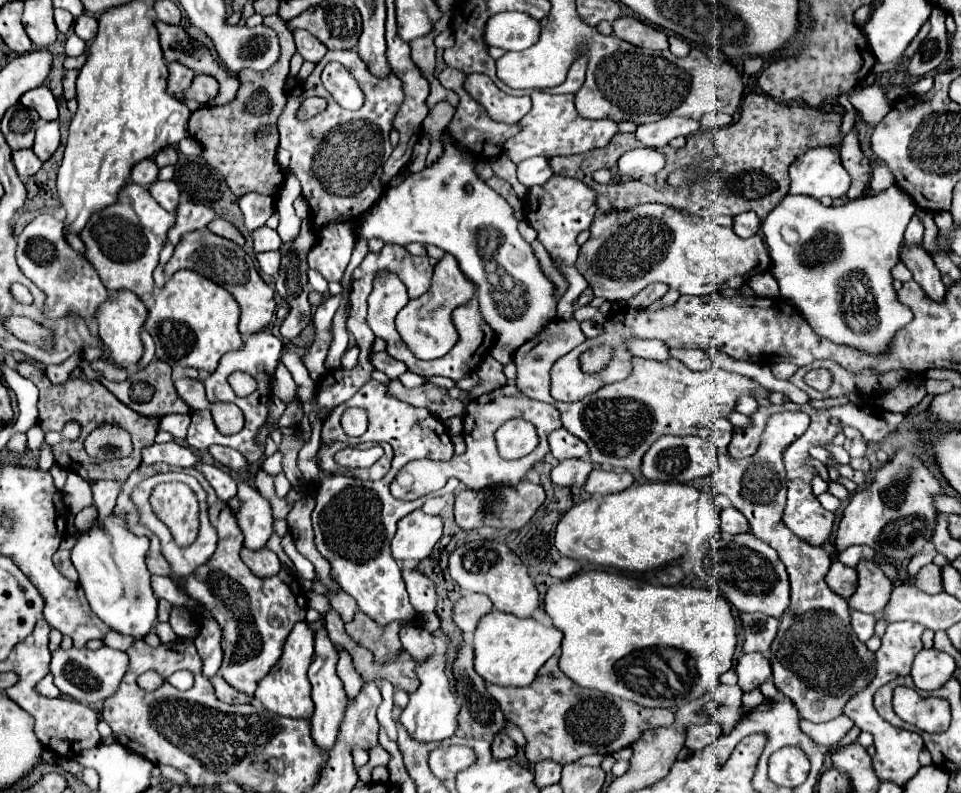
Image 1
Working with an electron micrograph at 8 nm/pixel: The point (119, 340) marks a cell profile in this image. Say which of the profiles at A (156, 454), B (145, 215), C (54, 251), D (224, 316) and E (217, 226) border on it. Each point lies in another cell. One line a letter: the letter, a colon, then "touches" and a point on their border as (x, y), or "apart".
A: apart
B: touches (128, 290)
C: touches (98, 308)
D: touches (145, 319)
E: apart

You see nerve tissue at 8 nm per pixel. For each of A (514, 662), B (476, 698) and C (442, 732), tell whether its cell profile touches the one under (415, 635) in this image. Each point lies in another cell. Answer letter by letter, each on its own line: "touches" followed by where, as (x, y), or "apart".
A: apart
B: apart
C: touches (426, 658)

